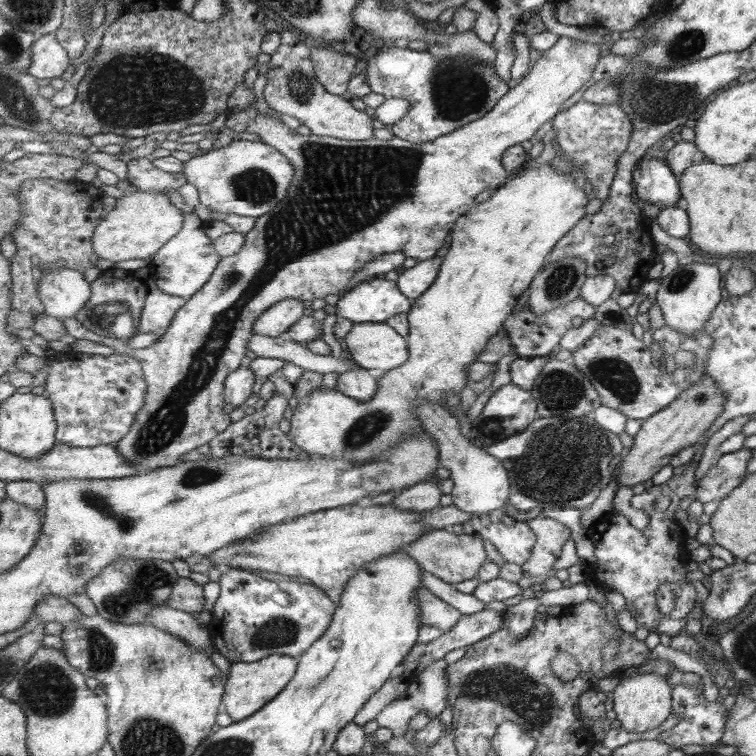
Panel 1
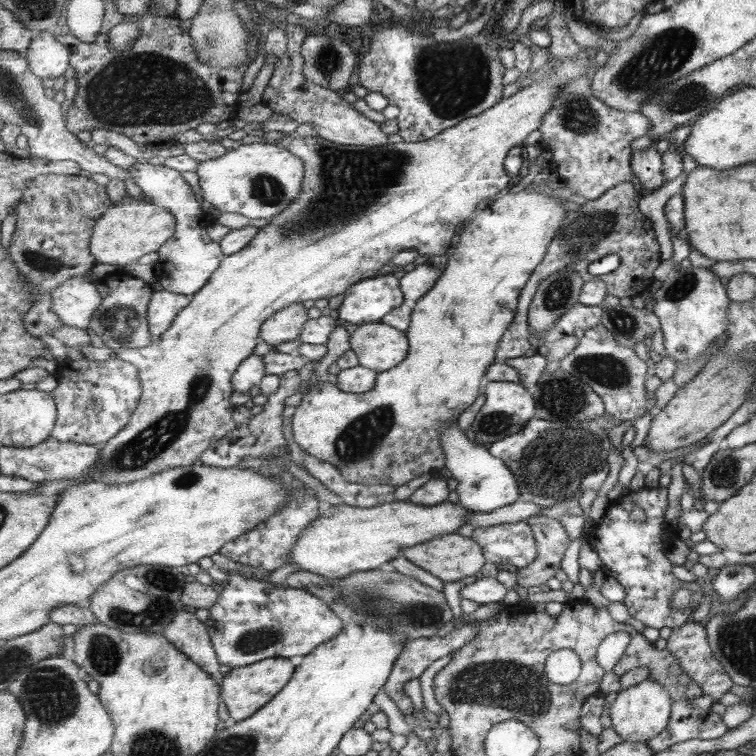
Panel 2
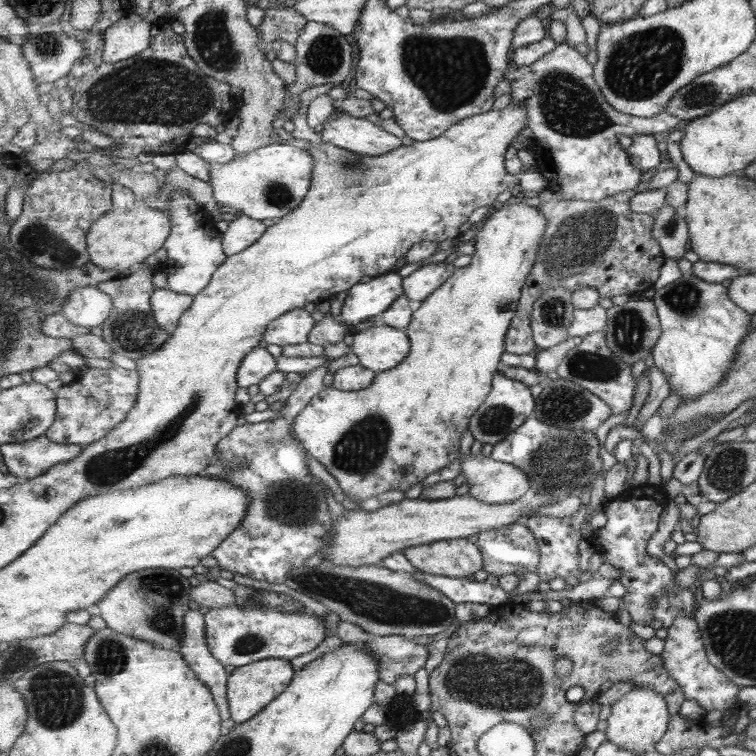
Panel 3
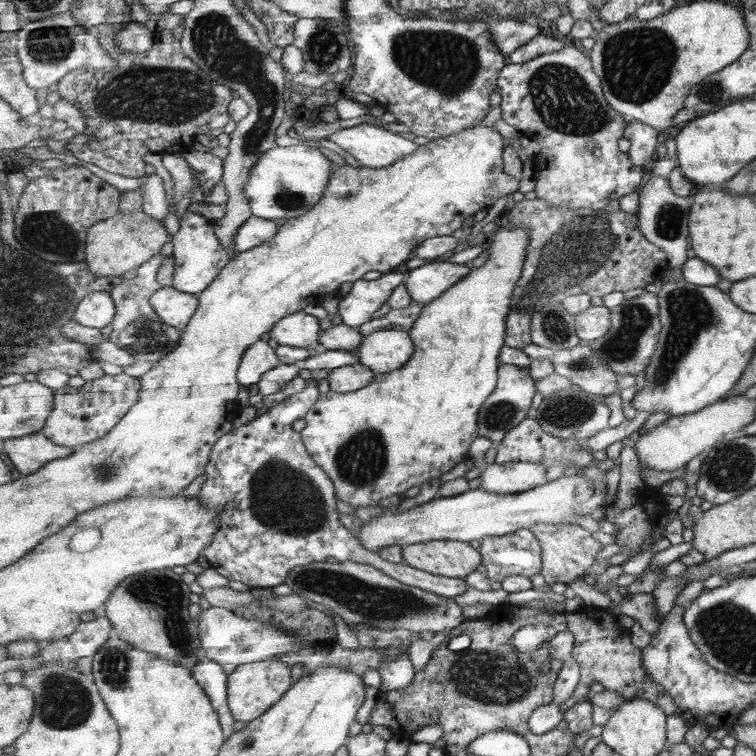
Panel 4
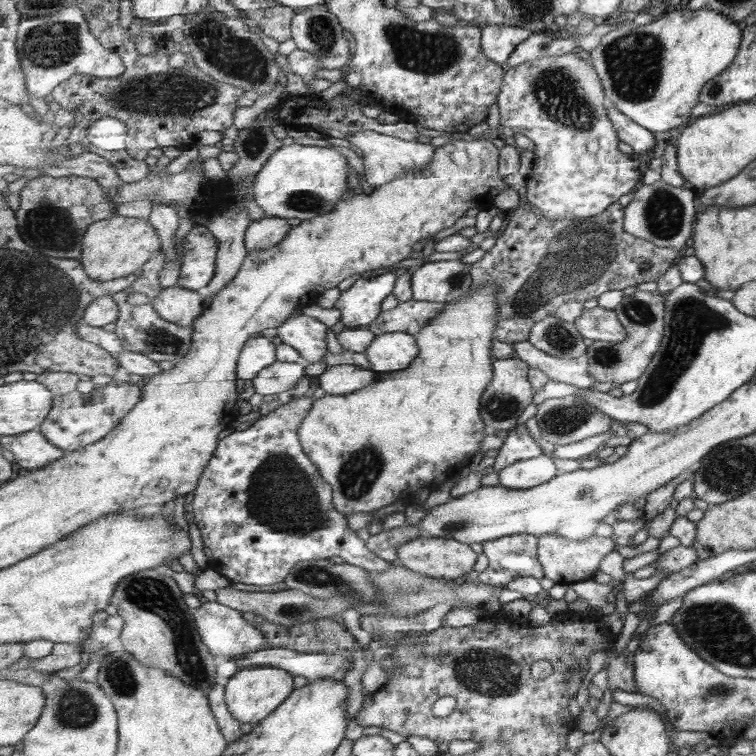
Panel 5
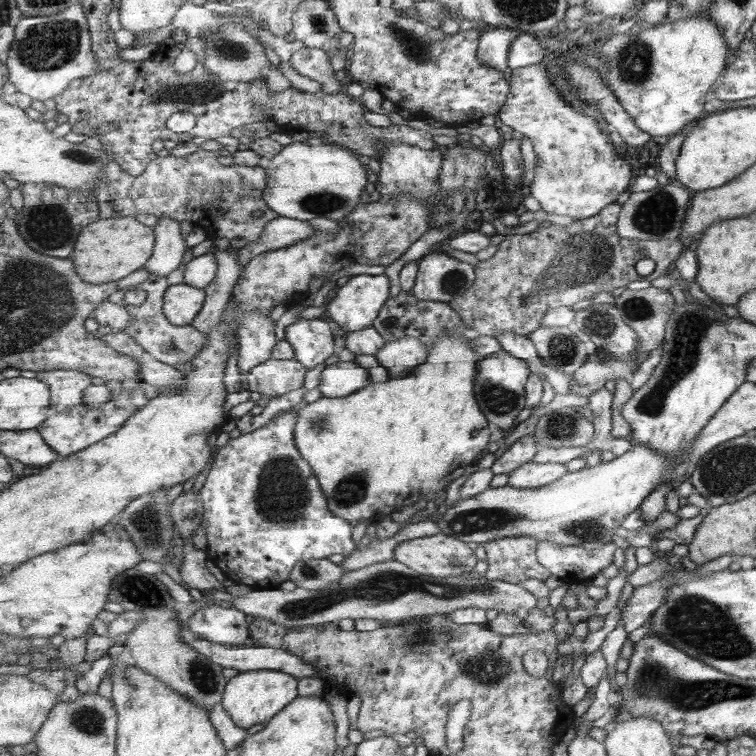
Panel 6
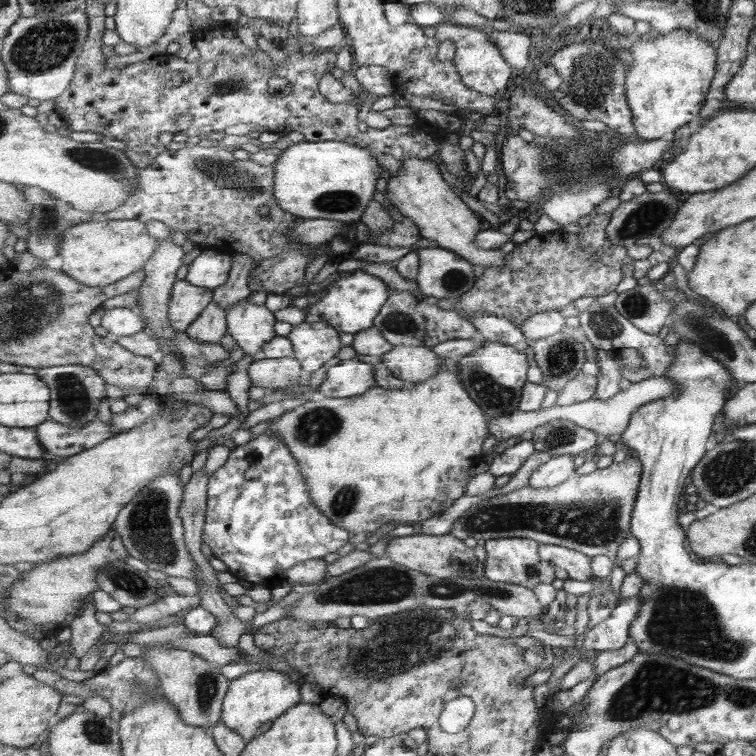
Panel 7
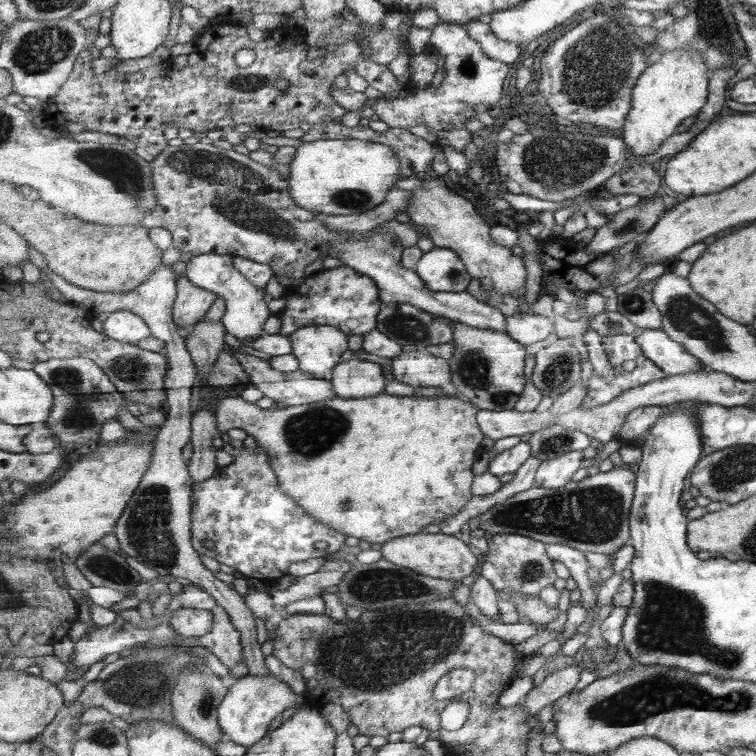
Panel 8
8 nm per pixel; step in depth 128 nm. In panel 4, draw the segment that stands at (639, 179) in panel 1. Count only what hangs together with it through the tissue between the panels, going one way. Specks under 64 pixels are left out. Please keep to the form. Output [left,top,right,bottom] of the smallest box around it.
[624,121,659,166]

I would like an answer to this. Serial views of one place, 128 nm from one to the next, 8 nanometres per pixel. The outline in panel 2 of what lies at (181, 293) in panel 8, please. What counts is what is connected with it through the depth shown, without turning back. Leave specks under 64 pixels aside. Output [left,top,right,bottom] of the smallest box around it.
[148,289,192,341]

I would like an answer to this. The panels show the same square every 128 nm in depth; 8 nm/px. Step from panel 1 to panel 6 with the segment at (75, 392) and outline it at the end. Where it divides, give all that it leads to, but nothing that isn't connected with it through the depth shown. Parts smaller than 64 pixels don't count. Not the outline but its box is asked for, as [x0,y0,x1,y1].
[38,385,151,458]

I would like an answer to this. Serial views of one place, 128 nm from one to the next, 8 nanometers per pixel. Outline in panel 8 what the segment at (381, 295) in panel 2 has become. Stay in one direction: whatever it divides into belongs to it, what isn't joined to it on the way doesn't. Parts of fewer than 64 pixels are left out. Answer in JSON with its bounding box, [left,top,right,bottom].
[277,264,384,337]

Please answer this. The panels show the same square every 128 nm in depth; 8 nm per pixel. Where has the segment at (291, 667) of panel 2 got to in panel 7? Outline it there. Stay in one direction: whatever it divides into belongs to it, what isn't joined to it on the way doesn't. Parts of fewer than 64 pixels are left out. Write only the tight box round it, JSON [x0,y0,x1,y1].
[222,670,302,742]

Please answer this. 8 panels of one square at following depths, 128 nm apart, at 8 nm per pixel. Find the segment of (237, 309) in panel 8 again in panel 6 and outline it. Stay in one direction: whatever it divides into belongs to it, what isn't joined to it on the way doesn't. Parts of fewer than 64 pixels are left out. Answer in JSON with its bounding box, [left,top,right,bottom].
[184,247,278,372]

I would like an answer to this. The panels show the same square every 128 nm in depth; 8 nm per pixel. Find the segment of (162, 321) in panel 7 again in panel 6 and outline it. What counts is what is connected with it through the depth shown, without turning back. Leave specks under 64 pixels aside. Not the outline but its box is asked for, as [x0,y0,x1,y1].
[145,217,187,276]

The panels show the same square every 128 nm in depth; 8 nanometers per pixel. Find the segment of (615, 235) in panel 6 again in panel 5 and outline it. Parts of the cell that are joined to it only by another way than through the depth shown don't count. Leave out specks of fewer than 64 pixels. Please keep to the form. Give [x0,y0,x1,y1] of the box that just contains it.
[470,201,681,345]

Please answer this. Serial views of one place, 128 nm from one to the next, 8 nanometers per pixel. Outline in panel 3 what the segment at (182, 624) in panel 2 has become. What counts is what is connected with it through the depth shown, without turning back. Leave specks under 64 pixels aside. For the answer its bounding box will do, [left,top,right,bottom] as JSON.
[180,609,232,720]

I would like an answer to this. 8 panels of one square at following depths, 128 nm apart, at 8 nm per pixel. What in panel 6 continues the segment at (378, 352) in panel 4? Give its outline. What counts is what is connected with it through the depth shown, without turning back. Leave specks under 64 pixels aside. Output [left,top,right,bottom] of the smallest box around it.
[376,336,428,378]

